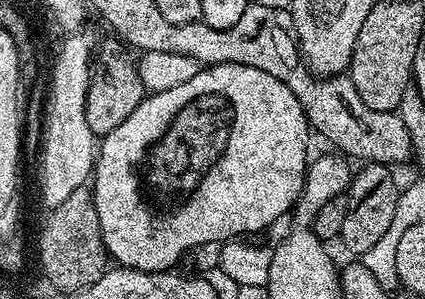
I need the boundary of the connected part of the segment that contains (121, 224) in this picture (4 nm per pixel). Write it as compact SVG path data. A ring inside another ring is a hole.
M217 64L200 68L193 80L188 80L177 88L169 88L165 92L156 94L148 93L143 103L113 132L102 135L95 155L95 168L93 171L93 193L95 207L97 208L97 220L101 220L101 232L103 243L108 255L115 258L120 267L141 272L157 272L162 274L170 271L194 246L207 246L210 242L222 244L232 240L242 239L244 236L255 236L258 230L271 226L275 222L275 214L283 210L293 201L298 203L305 190L305 179L308 177L309 157L307 158L307 134L309 135L309 123L297 96L277 80L277 76L269 76L269 72L261 72L257 68L249 68L245 64Z

